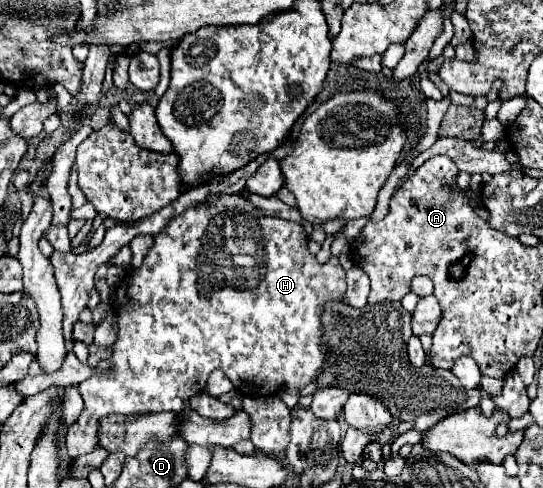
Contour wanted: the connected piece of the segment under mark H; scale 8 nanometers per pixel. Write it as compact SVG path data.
M239 191L233 195L213 195L213 197L205 199L205 203L197 203L197 207L193 205L185 213L173 217L173 221L169 221L169 225L161 233L153 235L155 243L149 249L149 253L145 255L143 265L139 269L127 273L127 277L119 283L117 293L113 293L113 301L111 301L113 309L117 307L117 325L119 325L117 341L113 345L113 355L109 359L113 363L113 373L101 375L101 377L95 375L79 385L85 407L83 407L79 419L69 427L67 437L65 437L65 445L67 445L67 451L71 457L81 457L95 449L97 429L99 429L97 421L105 415L111 415L111 413L133 415L133 413L157 413L157 411L179 413L185 405L183 401L191 399L195 393L201 393L205 389L207 377L215 369L221 369L231 379L233 387L245 397L271 395L271 393L277 393L281 387L303 389L305 385L309 385L311 381L315 381L319 377L323 363L327 359L327 347L323 345L321 315L329 301L345 303L345 291L347 291L345 269L341 267L337 257L331 257L327 263L317 263L315 255L311 255L307 249L307 235L299 223L285 221L279 217L265 217L257 205L253 205L249 199L245 199L245 193L247 191Z

